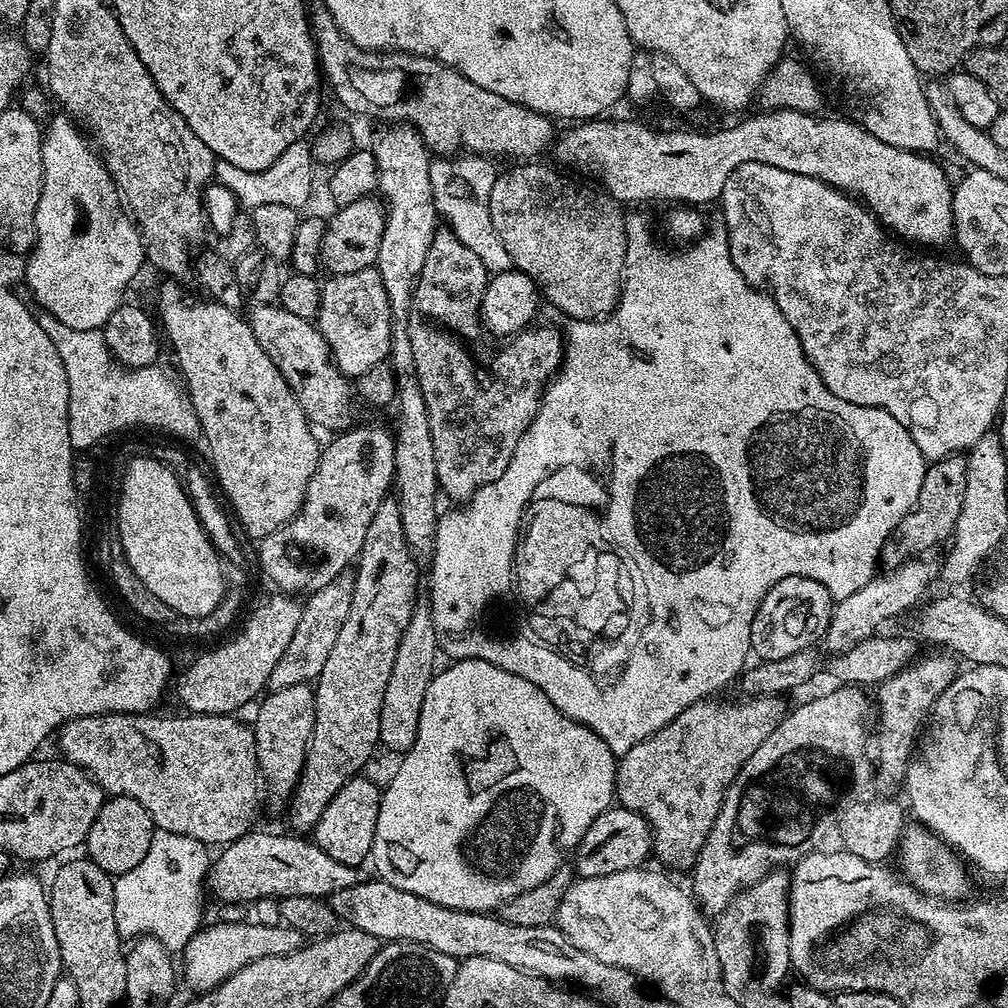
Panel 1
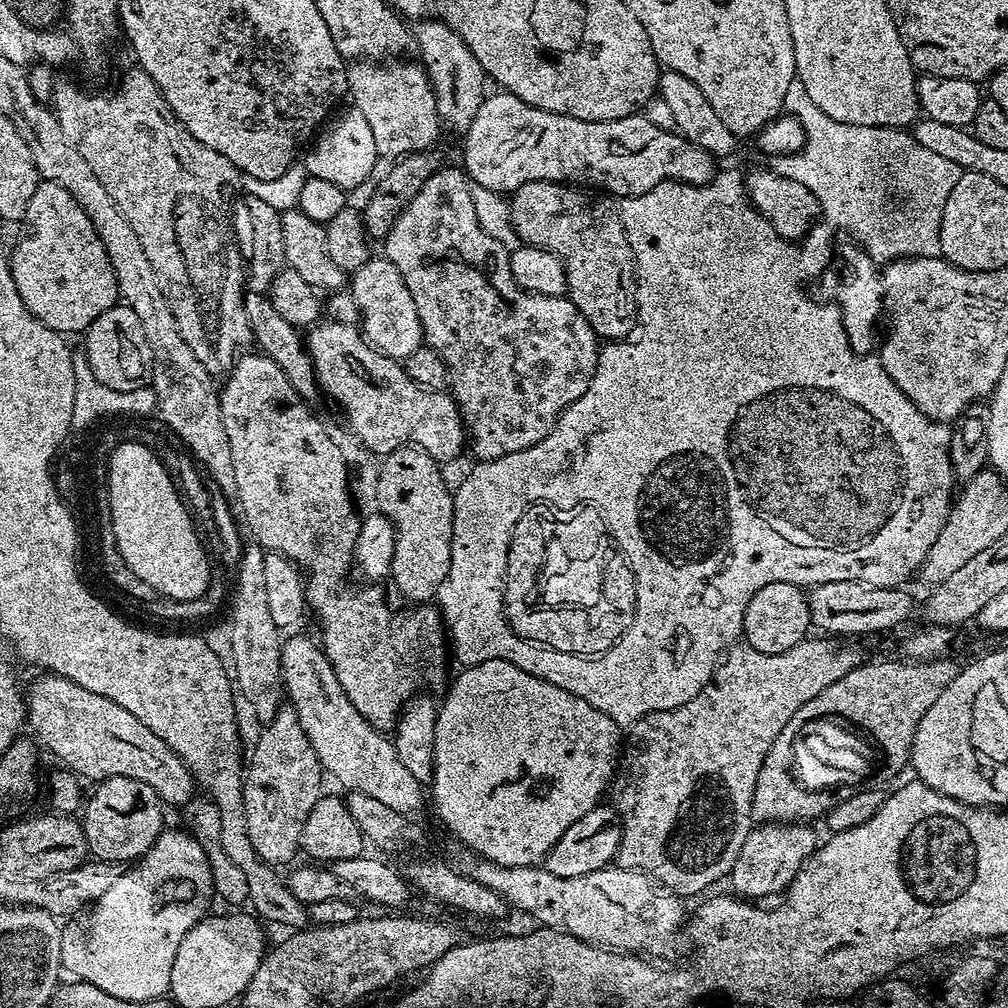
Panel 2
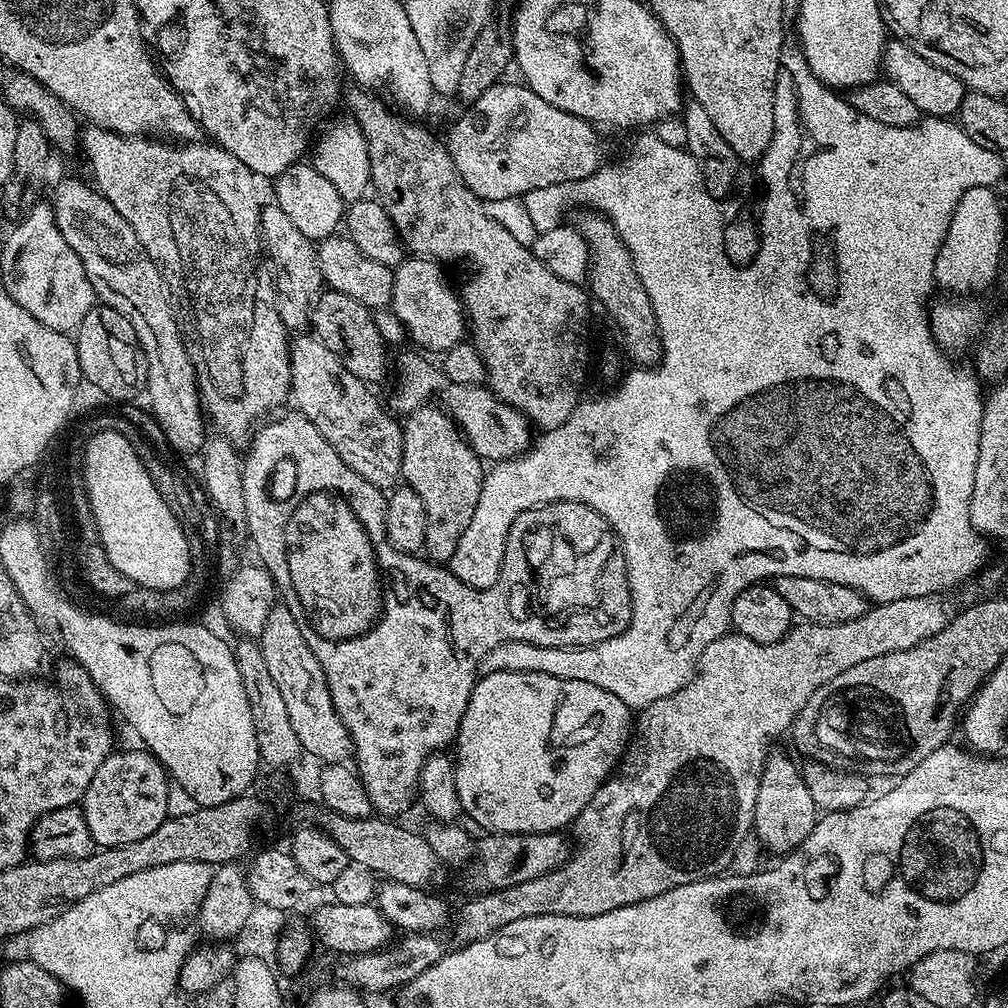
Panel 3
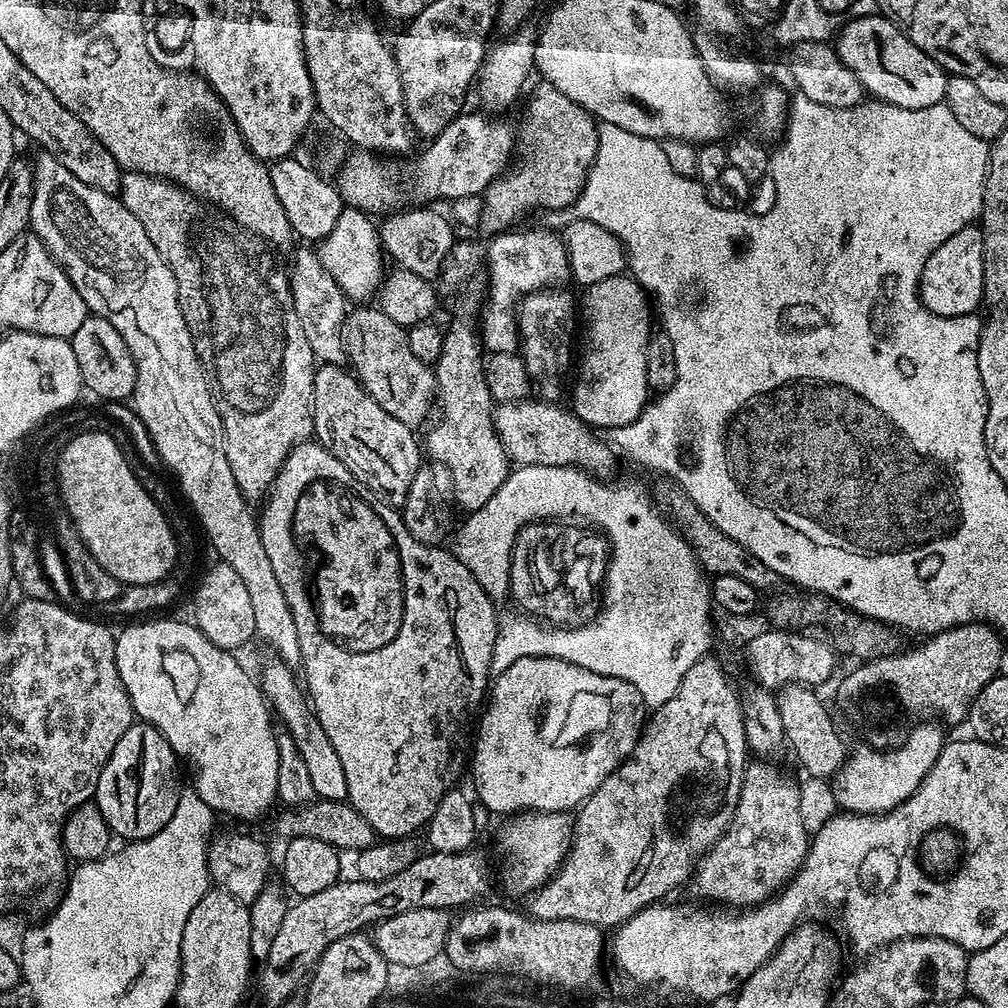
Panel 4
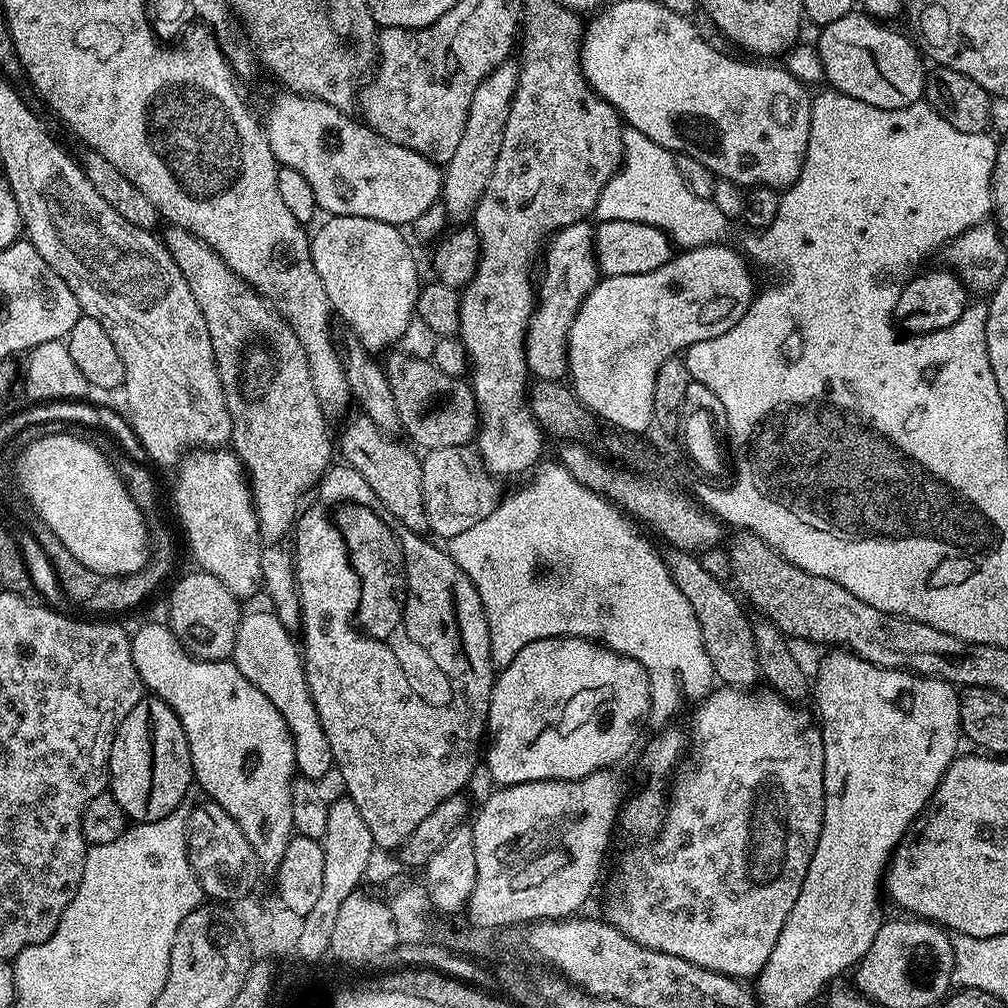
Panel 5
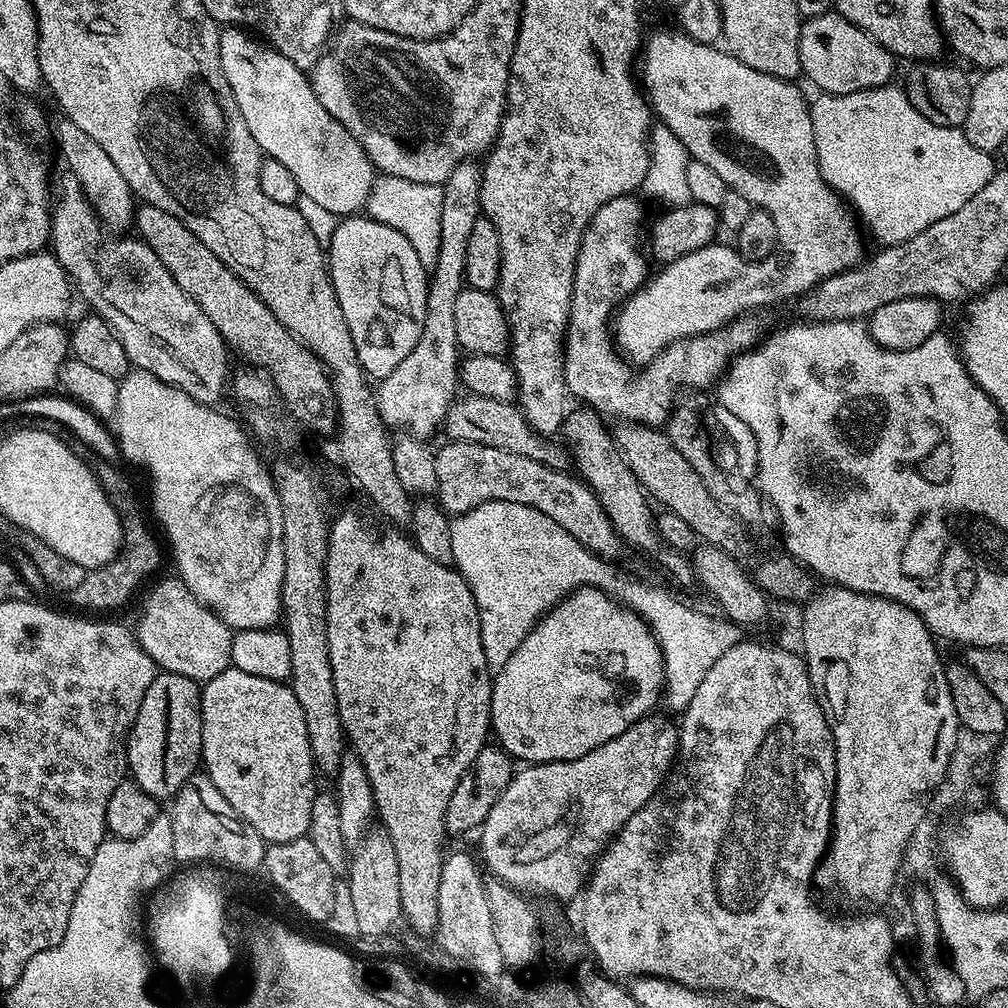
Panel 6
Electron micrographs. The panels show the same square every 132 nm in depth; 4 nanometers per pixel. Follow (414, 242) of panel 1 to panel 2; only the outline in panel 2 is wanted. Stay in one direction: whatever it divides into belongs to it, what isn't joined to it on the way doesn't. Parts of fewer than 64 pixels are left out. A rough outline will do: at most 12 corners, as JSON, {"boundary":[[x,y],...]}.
{"boundary":[[407,59],[348,68],[381,157],[437,143],[428,73]]}

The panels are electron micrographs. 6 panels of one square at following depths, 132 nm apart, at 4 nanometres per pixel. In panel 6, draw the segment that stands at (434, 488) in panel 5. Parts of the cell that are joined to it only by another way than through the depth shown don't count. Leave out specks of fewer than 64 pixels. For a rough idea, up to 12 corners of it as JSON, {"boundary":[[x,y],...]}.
{"boundary":[[461,440],[436,452],[444,512],[491,500],[554,518],[609,562],[595,492],[534,458]]}

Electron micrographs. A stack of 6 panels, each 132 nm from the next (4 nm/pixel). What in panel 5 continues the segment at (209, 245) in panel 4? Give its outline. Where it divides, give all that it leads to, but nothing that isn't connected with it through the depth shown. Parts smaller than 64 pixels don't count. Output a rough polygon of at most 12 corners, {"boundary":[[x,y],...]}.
{"boundary":[[165,227],[206,318],[262,588],[301,627],[289,539],[333,463],[306,350],[213,248]]}

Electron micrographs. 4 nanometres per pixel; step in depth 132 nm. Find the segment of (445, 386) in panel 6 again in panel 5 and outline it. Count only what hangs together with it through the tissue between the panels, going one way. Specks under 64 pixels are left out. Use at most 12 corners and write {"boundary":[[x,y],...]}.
{"boundary":[[519,63],[482,81],[443,169],[442,203],[467,225],[494,174]]}

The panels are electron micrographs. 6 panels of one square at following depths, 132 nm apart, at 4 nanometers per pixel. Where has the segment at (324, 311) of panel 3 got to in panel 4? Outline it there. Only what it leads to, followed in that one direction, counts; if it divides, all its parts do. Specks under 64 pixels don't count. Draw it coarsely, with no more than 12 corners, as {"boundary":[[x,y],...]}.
{"boundary":[[379,306],[347,313],[347,363],[408,428],[433,415],[436,373]]}

